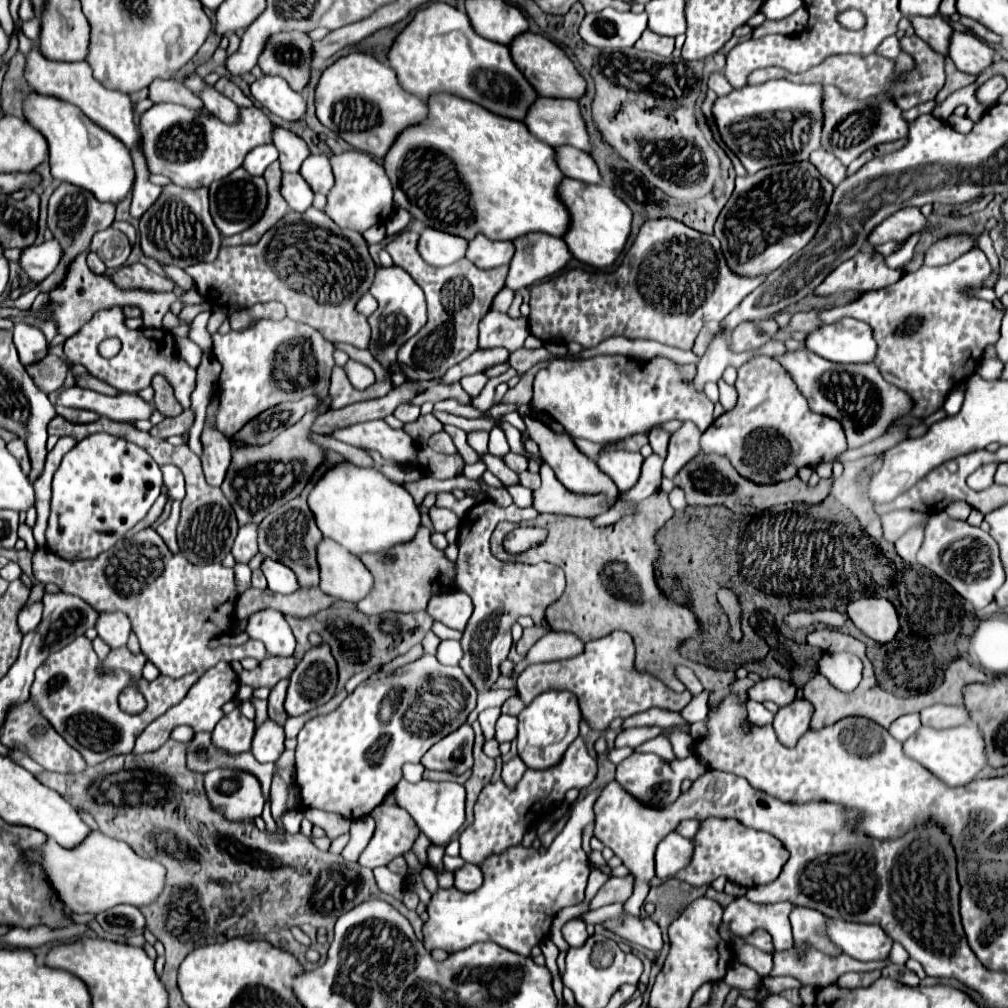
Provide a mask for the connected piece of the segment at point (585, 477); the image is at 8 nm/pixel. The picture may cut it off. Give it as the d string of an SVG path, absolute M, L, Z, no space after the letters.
M526 416L524 422L526 422L526 428L530 432L530 438L540 446L542 458L550 464L550 468L556 474L556 478L566 486L566 490L570 490L574 494L582 494L582 496L588 496L588 494L590 496L604 496L604 500L606 500L606 504L610 508L616 504L616 500L618 500L618 488L616 488L616 484L604 472L600 472L600 468L596 466L594 460L586 458L574 446L574 442L572 442L572 438L568 434L556 434L546 424L542 424L540 420L536 420L532 416Z

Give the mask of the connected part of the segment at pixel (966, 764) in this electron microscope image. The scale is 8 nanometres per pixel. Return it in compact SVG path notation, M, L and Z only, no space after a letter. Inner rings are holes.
M976 724L946 728L946 730L934 730L922 726L916 736L910 736L910 740L904 742L904 752L918 760L924 768L928 768L934 776L938 776L948 786L966 786L970 784L978 772L988 764L986 752L984 752L984 740L982 732Z

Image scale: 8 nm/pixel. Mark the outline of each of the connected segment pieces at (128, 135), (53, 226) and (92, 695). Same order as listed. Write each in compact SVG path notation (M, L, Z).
M34 48L26 56L26 80L36 88L40 86L38 94L54 96L58 100L78 106L92 122L96 122L98 126L102 126L110 134L114 134L118 140L122 140L128 150L142 146L140 130L136 128L136 122L134 122L134 104L132 104L130 96L98 84L98 80L94 80L94 74L90 72L90 64L86 64L86 62L52 62L52 60L46 60Z
M62 182L54 190L54 194L50 198L50 206L48 206L48 228L54 234L54 238L62 244L62 260L58 264L58 270L54 270L44 282L40 282L40 290L52 292L58 284L62 284L62 280L66 278L66 272L70 268L70 262L74 262L78 254L88 252L92 236L98 230L108 228L112 222L114 222L114 204L102 204L90 192Z
M82 635L66 648L50 654L36 670L36 680L32 684L32 704L40 708L38 712L54 726L54 730L84 756L88 766L96 766L112 756L130 754L142 730L168 708L178 704L190 686L200 678L198 674L188 674L180 680L168 676L158 676L154 682L142 680L140 690L146 694L148 708L142 714L132 716L118 706L118 694L124 688L124 672L100 676L96 670L98 666L100 660L92 648L92 642Z

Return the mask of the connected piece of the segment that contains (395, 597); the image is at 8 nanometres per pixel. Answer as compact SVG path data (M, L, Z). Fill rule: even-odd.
M420 526L416 538L412 542L394 546L388 552L380 554L364 554L360 560L366 564L366 568L374 576L374 588L370 596L366 596L360 604L358 610L364 614L382 614L382 612L418 612L424 610L430 602L430 594L434 592L434 584L446 576L448 588L456 590L456 584L452 580L452 574L456 572L452 560L446 558L442 550L432 546L430 542L430 530Z

